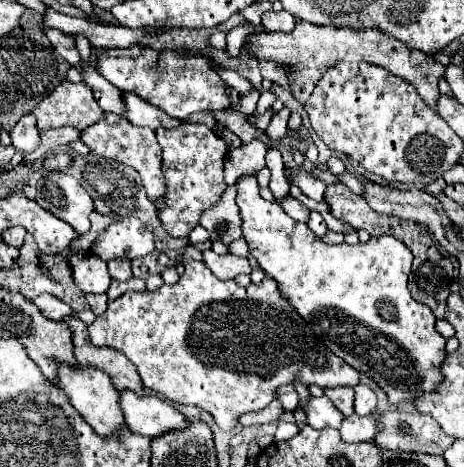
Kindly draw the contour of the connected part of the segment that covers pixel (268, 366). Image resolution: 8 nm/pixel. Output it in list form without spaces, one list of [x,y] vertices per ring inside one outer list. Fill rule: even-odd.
[[[186,261],[184,263],[186,271],[184,275],[180,277],[180,281],[176,285],[162,285],[158,291],[144,291],[144,293],[124,293],[122,297],[118,297],[116,301],[110,301],[108,303],[108,309],[104,311],[104,315],[98,315],[96,321],[88,327],[88,333],[90,333],[90,341],[94,345],[104,345],[104,347],[112,347],[112,349],[118,349],[122,351],[138,369],[138,375],[144,383],[144,387],[156,391],[158,395],[162,395],[164,399],[168,401],[174,401],[174,403],[184,403],[184,405],[198,405],[202,409],[206,409],[208,413],[214,415],[216,423],[220,425],[220,429],[224,431],[234,431],[234,427],[238,425],[238,419],[244,415],[244,413],[254,413],[254,411],[260,411],[264,407],[268,407],[270,401],[276,399],[276,393],[278,393],[278,387],[282,385],[288,385],[288,383],[304,383],[306,387],[308,385],[318,385],[322,389],[326,387],[340,387],[340,385],[358,385],[358,373],[356,369],[352,369],[346,361],[342,361],[340,357],[336,357],[314,333],[312,329],[308,327],[308,323],[304,323],[304,319],[296,313],[296,309],[290,305],[288,299],[282,297],[280,293],[280,287],[276,285],[276,281],[272,277],[264,277],[264,281],[260,285],[248,285],[248,287],[238,287],[234,281],[220,281],[202,261]]]

